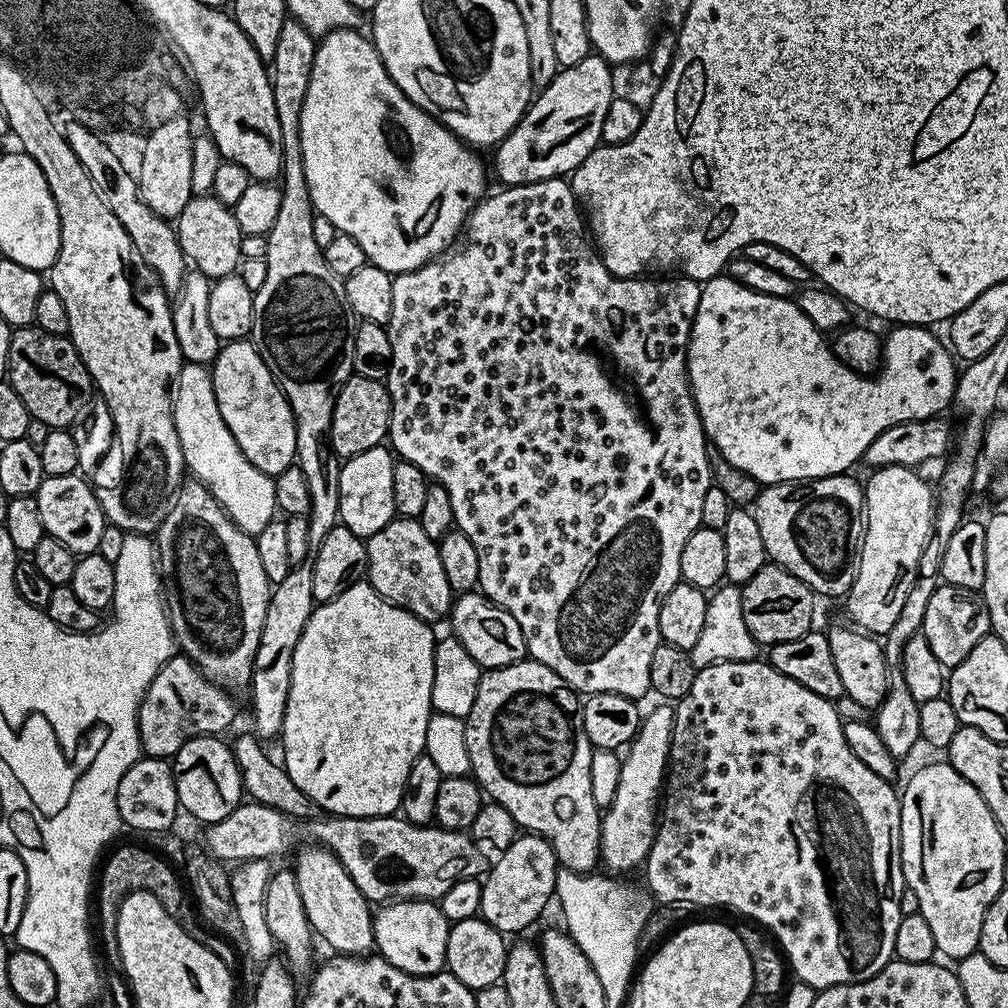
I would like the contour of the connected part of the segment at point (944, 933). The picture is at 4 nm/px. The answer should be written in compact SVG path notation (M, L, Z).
M947 762L928 764L925 768L918 769L909 778L904 792L902 788L902 795L900 796L900 857L902 858L904 883L907 888L914 890L914 895L918 898L919 916L926 918L926 926L930 926L931 932L934 933L937 953L941 957L949 956L949 958L944 957L949 961L962 961L979 949L982 922L986 918L986 910L994 902L994 898L998 898L998 894L1006 887L1006 881L1002 878L1002 858L1006 855L1004 840L1006 840L1005 833L1000 831L998 822L994 818L994 814L990 814L986 802L982 802L982 794L978 794L978 790L974 790L974 786L970 786L970 782L966 782L966 778L962 778L962 774L958 774L958 770L954 770L951 764Z

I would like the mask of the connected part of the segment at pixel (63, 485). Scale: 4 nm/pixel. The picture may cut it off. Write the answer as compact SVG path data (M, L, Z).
M83 475L45 476L42 486L36 491L38 514L42 514L42 526L47 535L58 538L66 550L79 558L99 549L102 530L106 523L106 508L95 496L93 485Z

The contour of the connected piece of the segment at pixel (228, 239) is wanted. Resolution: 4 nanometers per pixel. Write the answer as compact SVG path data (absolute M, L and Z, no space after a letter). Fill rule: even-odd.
M193 195L174 220L176 237L184 251L185 261L195 271L206 274L212 282L221 280L223 276L233 275L239 269L242 259L240 255L242 233L236 221L236 213L214 195Z

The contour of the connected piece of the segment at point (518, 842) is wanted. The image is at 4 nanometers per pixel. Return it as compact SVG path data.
M517 835L510 850L506 850L502 858L491 861L483 877L480 885L479 919L505 934L526 931L547 910L548 903L553 903L557 871L558 861L546 837Z

